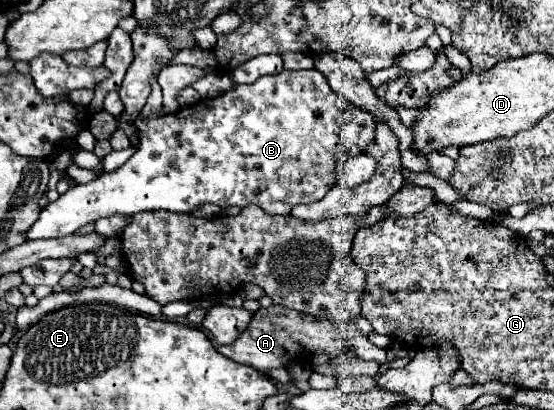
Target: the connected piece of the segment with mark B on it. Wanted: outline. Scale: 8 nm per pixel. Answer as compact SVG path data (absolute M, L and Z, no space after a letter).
M283 70L279 74L273 76L265 76L255 80L253 84L237 84L235 88L231 88L229 92L215 96L215 98L205 98L199 100L187 108L177 110L175 114L167 114L163 118L137 118L135 126L141 134L141 142L137 152L117 170L113 172L105 172L99 178L95 178L89 184L75 184L71 186L63 196L59 196L55 202L47 204L41 210L39 220L35 222L35 226L31 226L31 230L27 232L29 240L37 240L37 238L59 238L59 236L67 236L67 234L75 234L81 226L89 224L89 222L97 222L99 218L109 218L113 214L137 214L137 212L145 212L145 210L167 210L167 212L191 212L197 206L205 204L205 202L213 202L221 208L225 206L249 206L249 204L257 204L259 208L263 208L267 214L289 214L291 208L295 204L311 204L321 200L327 190L331 186L337 184L337 164L341 160L347 160L347 156L351 156L351 152L363 152L363 148L369 146L373 134L375 134L375 122L373 122L373 114L357 108L355 104L347 102L345 98L341 98L339 94L335 94L335 90L331 90L331 86L327 86L327 78L323 78L323 74L319 74L317 70Z

